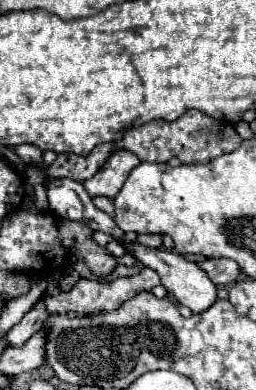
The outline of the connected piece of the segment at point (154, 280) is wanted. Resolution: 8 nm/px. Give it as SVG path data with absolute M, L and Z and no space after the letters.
M143 267L137 275L131 277L119 277L115 281L101 281L101 279L79 279L71 291L63 291L55 297L47 297L47 311L53 315L67 315L67 317L85 317L85 315L97 315L101 311L113 311L117 307L121 307L125 301L133 299L137 293L141 291L151 291L153 287L157 287L159 275L155 271L151 271L149 267Z

